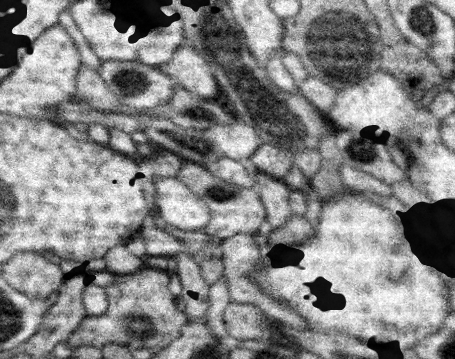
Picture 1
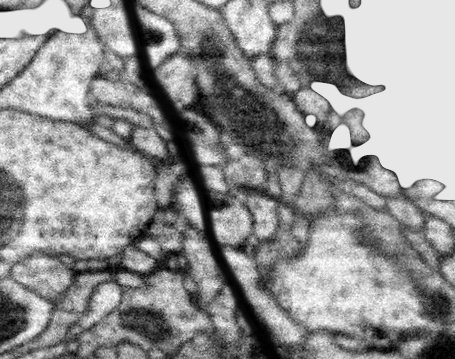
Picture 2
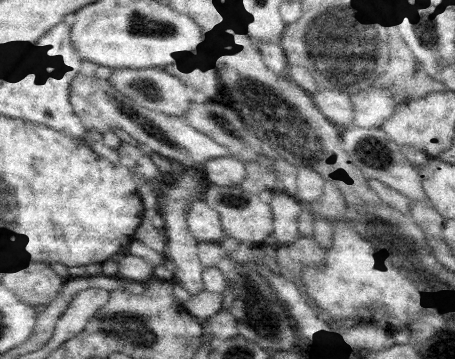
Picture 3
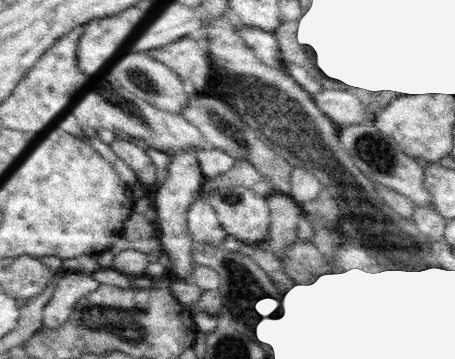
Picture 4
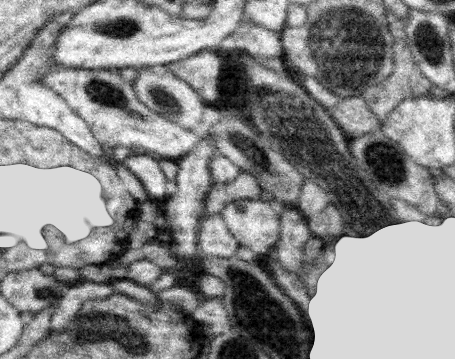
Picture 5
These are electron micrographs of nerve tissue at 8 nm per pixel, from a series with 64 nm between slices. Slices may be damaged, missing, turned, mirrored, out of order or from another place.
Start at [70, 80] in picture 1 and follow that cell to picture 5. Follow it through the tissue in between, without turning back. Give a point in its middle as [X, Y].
[18, 97]

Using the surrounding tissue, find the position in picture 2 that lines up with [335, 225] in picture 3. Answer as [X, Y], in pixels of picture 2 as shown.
[318, 231]

